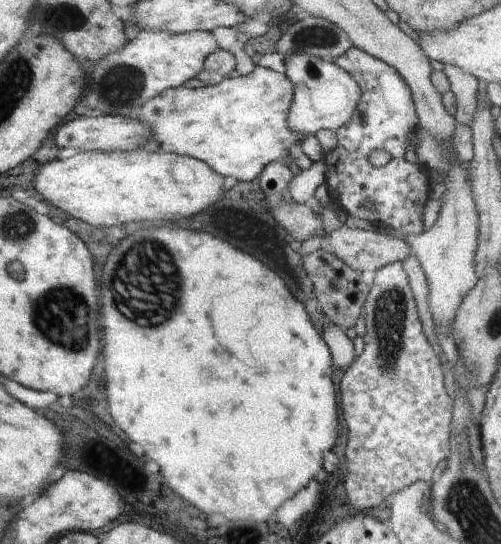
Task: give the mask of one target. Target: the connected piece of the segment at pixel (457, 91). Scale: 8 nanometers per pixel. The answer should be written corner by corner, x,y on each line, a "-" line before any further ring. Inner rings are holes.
444,64
443,72
446,74
457,102
457,111
454,114
456,122
472,126
472,120
478,112
479,81
474,76
464,72
458,66

